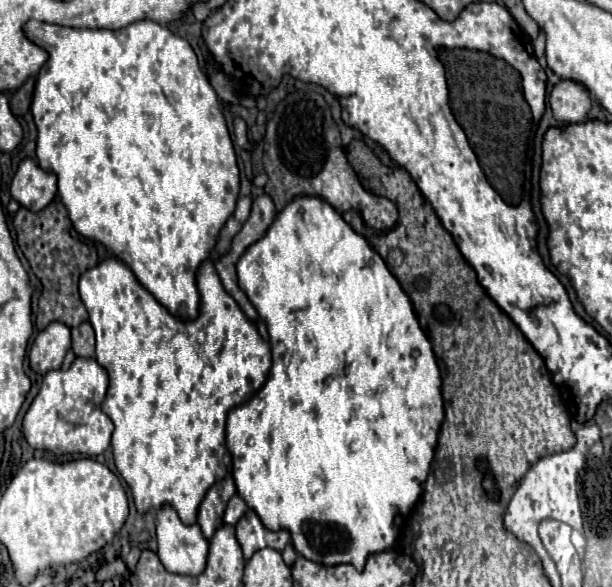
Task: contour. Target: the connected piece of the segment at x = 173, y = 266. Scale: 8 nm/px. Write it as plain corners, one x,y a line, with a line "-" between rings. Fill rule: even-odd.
28,20
24,24
24,34
30,42
44,48
48,52
48,60
42,66
34,98
32,98
32,116
38,128
38,142
36,142
36,156
38,164
54,172
58,176
58,194
64,202
68,216
74,228
96,242
102,242
106,248
112,250
120,260
124,260
138,282
164,306
172,316
182,320
194,320
198,316
198,290
196,290
196,270
202,260
210,258
212,248
216,244
218,232
224,222
232,216
238,190
240,190
240,174
236,166
236,154
232,148
232,140
226,128
224,114
220,110
218,96
206,74
198,66
198,58
188,44
188,40
177,34
172,34
169,28
164,28
152,20
140,20
120,30
106,30
106,28
73,28
60,24
46,24
38,20

